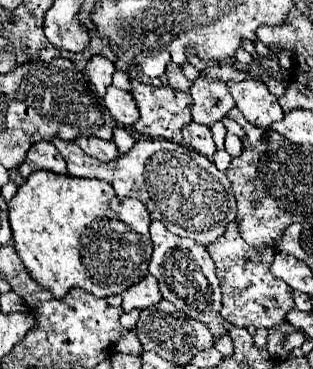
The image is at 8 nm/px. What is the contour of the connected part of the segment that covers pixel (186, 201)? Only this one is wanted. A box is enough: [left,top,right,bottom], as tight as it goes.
[50,136,236,246]

